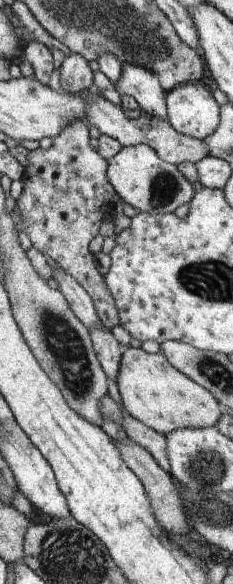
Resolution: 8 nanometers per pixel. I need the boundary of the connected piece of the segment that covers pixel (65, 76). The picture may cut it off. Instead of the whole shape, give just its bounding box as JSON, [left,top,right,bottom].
[60,53,94,94]

